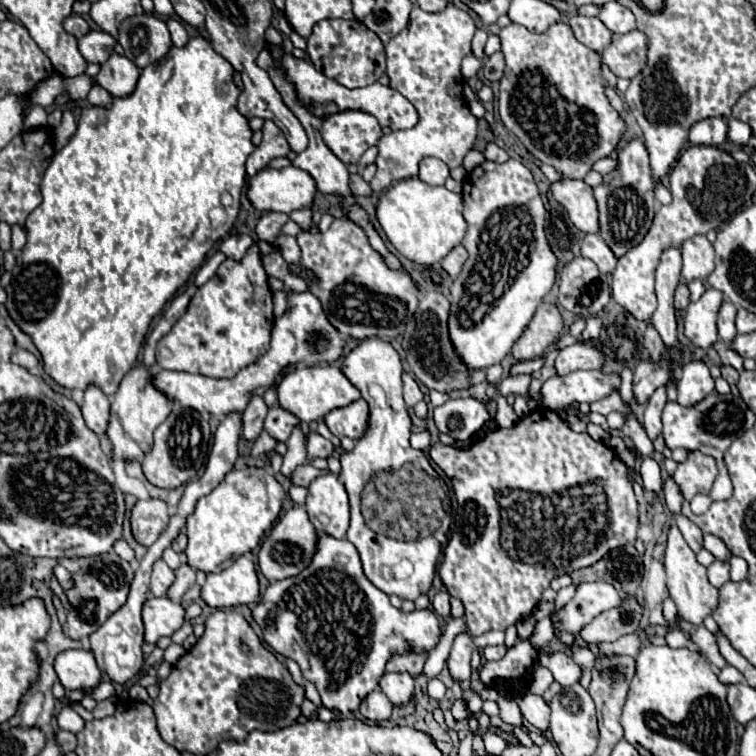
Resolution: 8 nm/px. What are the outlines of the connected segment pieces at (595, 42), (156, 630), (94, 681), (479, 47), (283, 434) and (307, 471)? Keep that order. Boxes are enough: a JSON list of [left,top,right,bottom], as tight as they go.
[[569,15,613,51],[143,597,185,643],[55,649,101,691],[471,29,487,61],[265,407,301,441],[293,463,329,487]]

